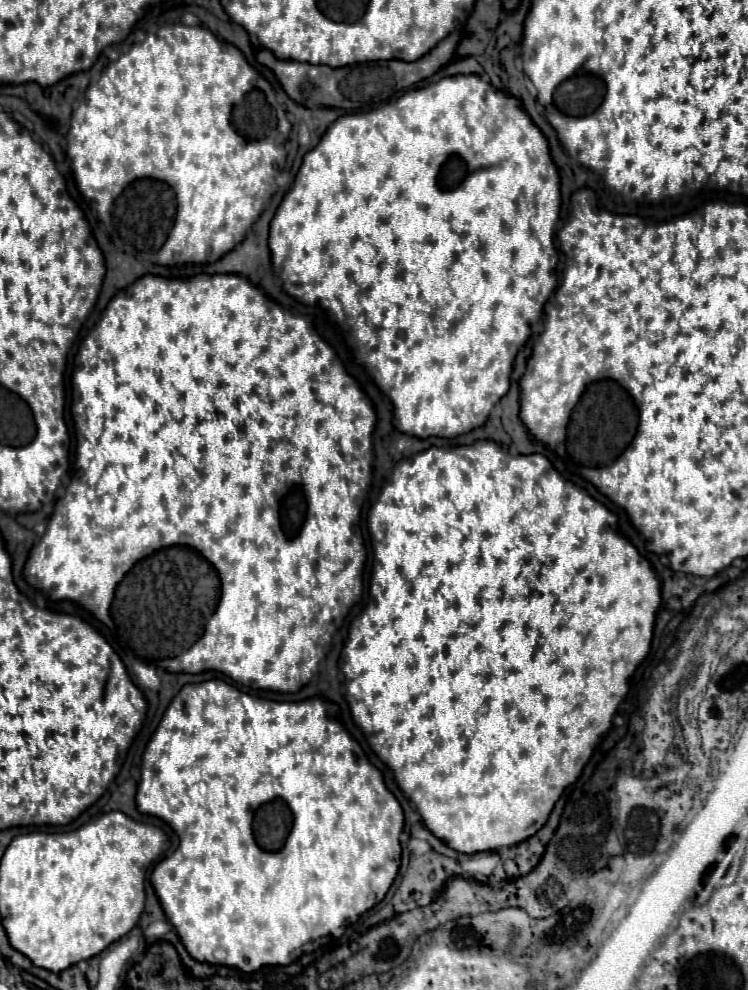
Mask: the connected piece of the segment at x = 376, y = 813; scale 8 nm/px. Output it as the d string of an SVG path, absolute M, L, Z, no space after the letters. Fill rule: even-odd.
M223 680L187 684L173 698L151 742L147 744L141 764L141 786L137 788L135 798L137 808L141 814L161 818L179 836L179 846L153 868L151 884L161 900L167 920L173 924L181 944L195 960L225 964L243 972L255 972L263 966L289 966L299 958L299 954L313 952L323 946L325 940L339 938L363 912L371 910L381 898L385 898L391 882L395 880L401 862L399 834L403 830L403 810L395 796L385 788L381 772L369 764L361 746L335 718L325 712L325 708L327 702L321 698L311 698L305 702L259 700Z

